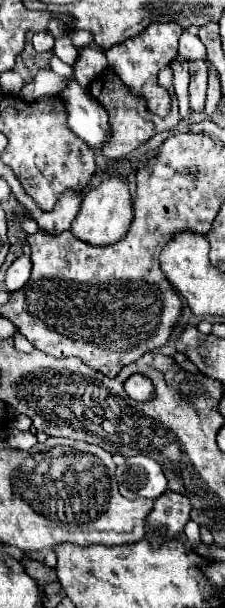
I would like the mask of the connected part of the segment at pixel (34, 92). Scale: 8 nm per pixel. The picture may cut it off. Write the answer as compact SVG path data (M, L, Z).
M40 69L38 75L24 85L24 89L20 91L20 99L26 103L34 103L38 97L52 97L52 95L60 95L66 89L68 81L60 75L56 75L50 69Z

